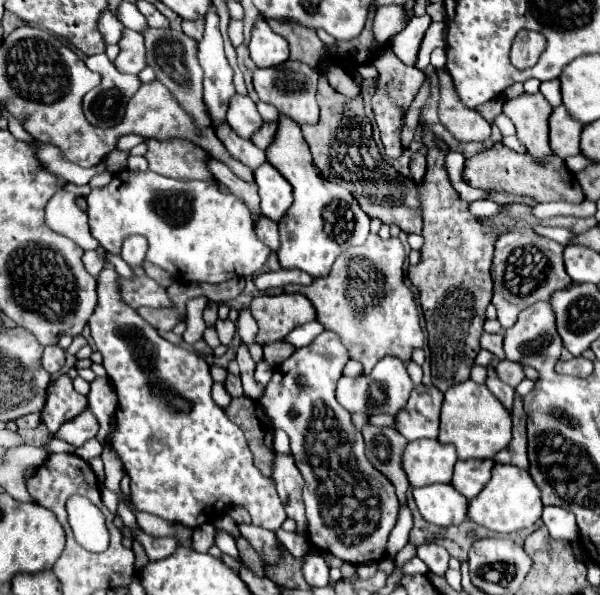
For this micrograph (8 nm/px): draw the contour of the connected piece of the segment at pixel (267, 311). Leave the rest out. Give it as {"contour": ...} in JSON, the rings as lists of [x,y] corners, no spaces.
{"contour":[[[280,294],[280,296],[258,296],[250,302],[250,312],[258,322],[258,344],[280,342],[292,332],[296,326],[312,322],[316,318],[316,310],[306,296],[294,294]]]}

